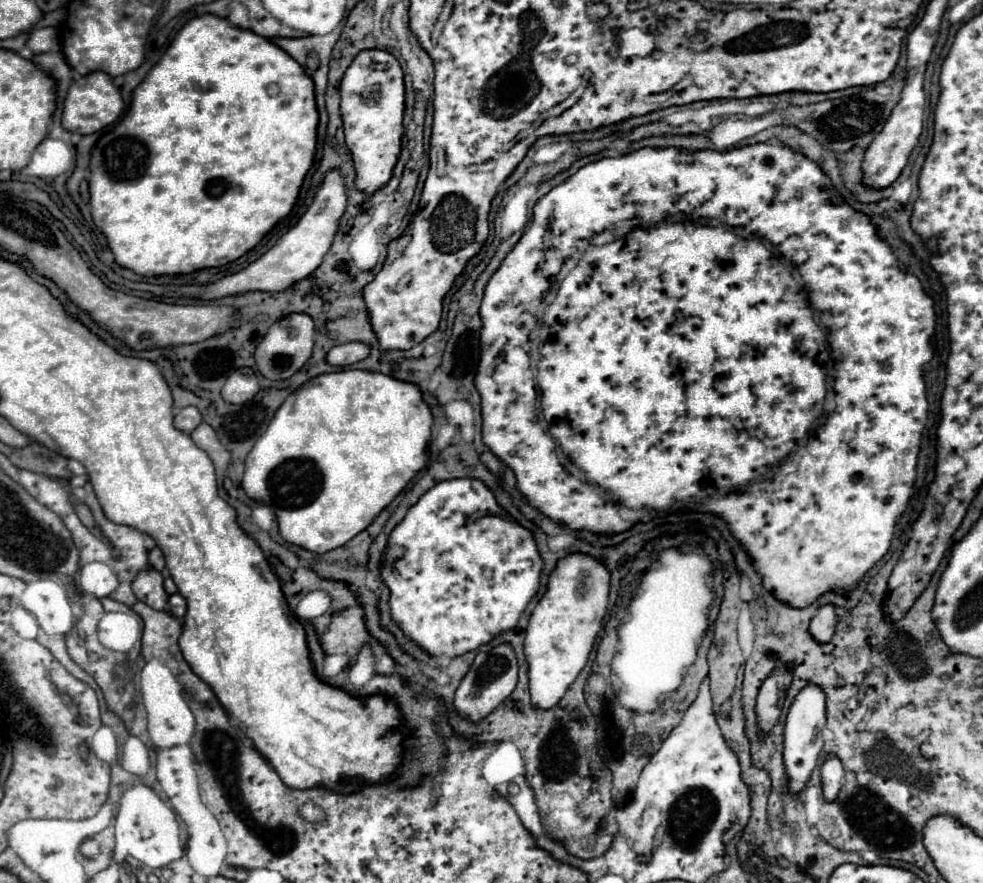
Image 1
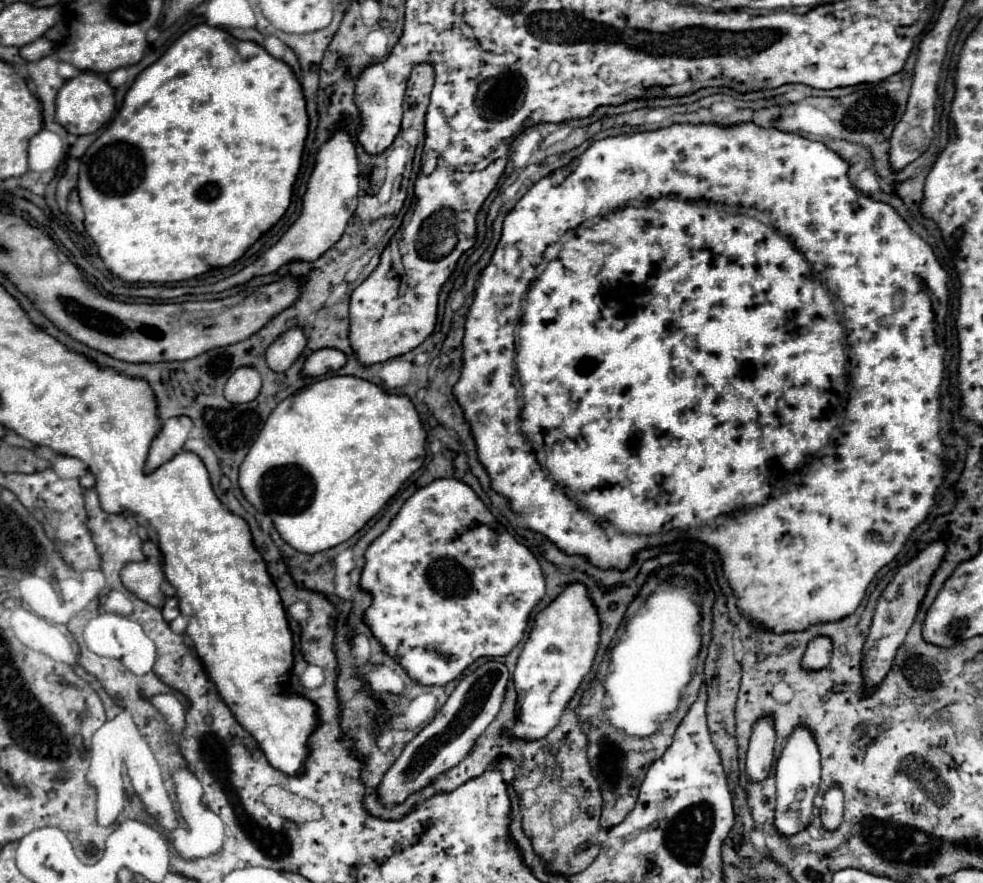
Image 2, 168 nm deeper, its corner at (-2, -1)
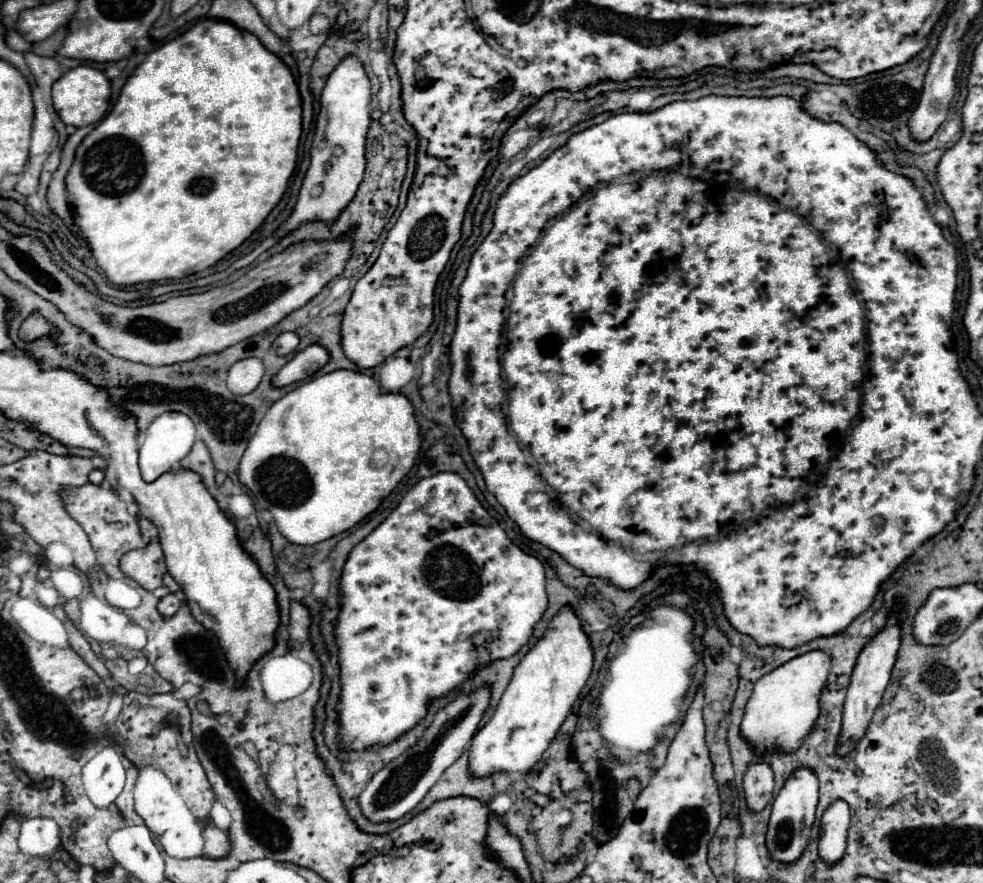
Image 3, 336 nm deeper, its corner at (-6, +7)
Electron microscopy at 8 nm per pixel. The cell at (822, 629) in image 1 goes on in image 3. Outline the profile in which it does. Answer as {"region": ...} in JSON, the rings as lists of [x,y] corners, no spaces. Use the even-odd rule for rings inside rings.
{"region":[[[811,650],[807,654],[801,654],[789,662],[785,662],[783,666],[775,668],[773,672],[765,674],[753,688],[753,696],[747,702],[745,708],[745,716],[741,722],[741,736],[747,738],[751,742],[751,746],[755,746],[757,752],[763,750],[797,750],[799,742],[803,742],[803,738],[811,732],[811,726],[815,722],[815,718],[819,716],[819,694],[821,688],[827,680],[831,668],[831,658],[827,652],[823,650]]]}

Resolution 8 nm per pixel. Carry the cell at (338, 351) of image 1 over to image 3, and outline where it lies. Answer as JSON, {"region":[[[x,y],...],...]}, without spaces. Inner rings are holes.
{"region":[[[311,344],[277,372],[277,376],[273,378],[273,384],[287,386],[287,384],[305,380],[311,374],[315,374],[321,366],[325,366],[329,362],[329,358],[331,358],[331,354],[327,348],[323,348],[319,344]]]}

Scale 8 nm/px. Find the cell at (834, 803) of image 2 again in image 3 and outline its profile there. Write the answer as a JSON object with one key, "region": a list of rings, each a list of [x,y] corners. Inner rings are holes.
{"region":[[[835,800],[821,818],[819,854],[825,862],[837,862],[845,852],[845,838],[849,828],[849,804]]]}

